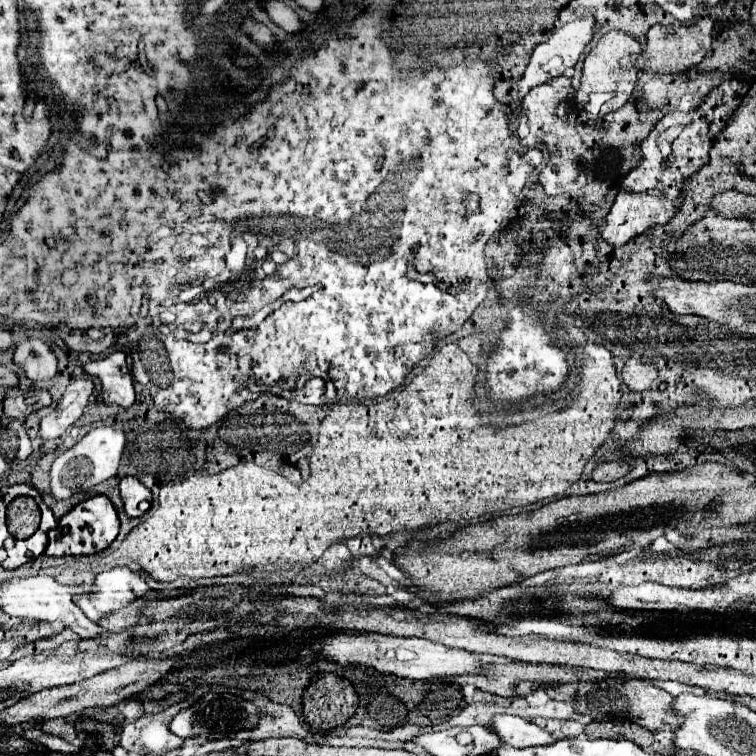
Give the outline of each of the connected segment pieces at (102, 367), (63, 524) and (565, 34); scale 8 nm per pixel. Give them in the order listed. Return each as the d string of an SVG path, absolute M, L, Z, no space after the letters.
M116 351L102 361L90 361L84 365L84 371L100 379L102 383L102 393L98 395L100 403L118 405L124 409L128 409L134 403L132 375L124 353Z
M96 495L80 505L76 505L70 513L60 519L60 537L50 541L48 549L44 551L48 557L64 557L64 555L94 555L104 551L118 535L120 521L112 501L106 495Z
M590 15L590 17L576 19L576 21L568 23L568 25L564 25L564 27L558 29L546 43L540 43L540 45L534 49L534 53L532 53L532 57L530 57L530 63L528 63L528 67L526 67L526 71L524 71L524 77L522 77L520 83L518 83L516 101L522 101L522 97L524 97L532 87L542 85L542 83L548 83L550 79L560 77L560 75L564 75L570 67L574 67L574 65L578 63L578 59L580 59L584 47L586 47L586 45L590 43L590 39L592 39L592 29L594 29L594 17Z

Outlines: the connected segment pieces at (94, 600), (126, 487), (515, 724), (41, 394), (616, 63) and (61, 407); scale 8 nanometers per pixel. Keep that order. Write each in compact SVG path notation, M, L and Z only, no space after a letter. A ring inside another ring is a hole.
M114 567L100 573L94 585L98 589L96 593L76 599L76 605L94 623L98 623L108 613L122 609L126 603L132 603L142 597L156 597L154 593L150 593L146 581L126 567Z
M124 477L120 481L120 497L124 503L124 511L128 517L140 517L138 503L140 501L150 501L152 503L152 493L134 477Z
M496 715L492 729L498 731L498 735L502 735L502 741L512 747L536 747L556 741L556 737L552 737L532 721L514 715Z
M28 391L18 397L6 397L4 399L4 415L8 419L24 419L32 413L36 413L42 407L48 407L52 403L48 391Z
M610 31L606 33L604 37L600 37L600 41L596 43L596 47L590 49L586 61L584 61L584 71L582 71L582 85L576 93L576 105L582 107L586 105L590 99L588 95L590 93L618 93L624 89L624 85L632 85L634 81L634 69L628 71L628 69L622 69L620 67L620 59L624 57L632 57L632 55L638 55L640 53L640 43L636 39L632 39L630 35L624 35L624 33L618 33L618 31Z
M90 379L74 381L58 401L56 409L40 421L40 437L42 439L60 437L72 423L76 423L82 417L84 407L88 405L92 393L94 393L94 383Z

